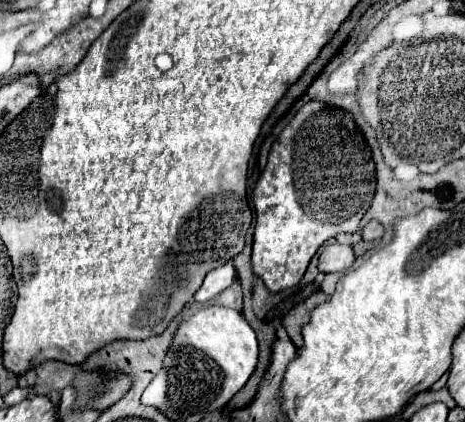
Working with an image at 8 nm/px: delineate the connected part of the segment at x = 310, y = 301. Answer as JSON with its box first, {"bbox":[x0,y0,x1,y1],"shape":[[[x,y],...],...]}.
{"bbox":[283,292,327,348],"shape":[[[315,292],[315,294],[311,294],[307,300],[299,302],[293,310],[289,310],[289,312],[285,314],[285,318],[283,318],[283,326],[285,326],[289,338],[293,340],[293,344],[295,344],[297,348],[303,346],[301,328],[309,322],[309,316],[311,316],[313,308],[315,308],[317,304],[325,302],[325,300],[327,300],[327,294],[325,294],[325,292]]]}

